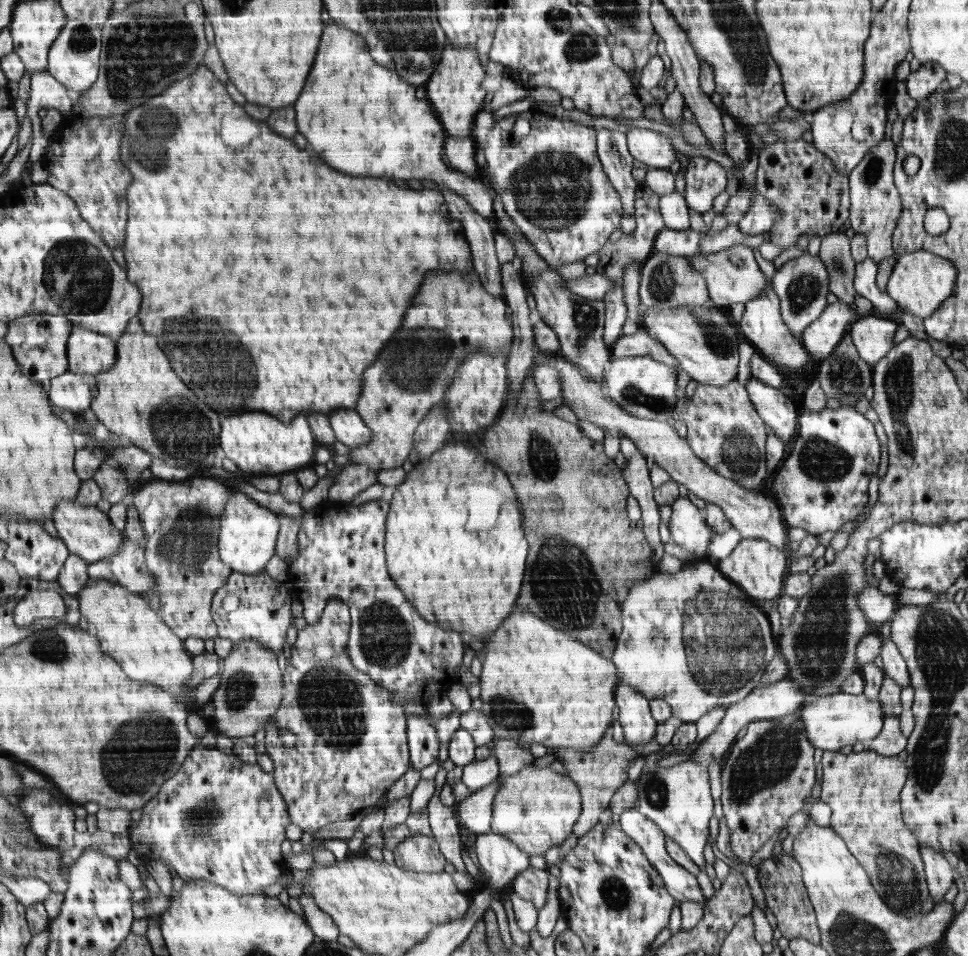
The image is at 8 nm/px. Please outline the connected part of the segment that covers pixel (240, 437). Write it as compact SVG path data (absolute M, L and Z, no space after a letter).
M254 410L224 418L220 444L225 457L230 458L244 476L278 476L279 472L290 473L314 460L314 435L302 415L296 416L292 423L284 424L278 417Z

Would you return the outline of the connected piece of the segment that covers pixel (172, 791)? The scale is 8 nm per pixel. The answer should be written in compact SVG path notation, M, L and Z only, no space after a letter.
M204 747L192 750L172 780L163 784L156 800L143 807L142 817L128 832L131 849L145 862L162 860L184 881L208 880L240 895L262 895L266 894L266 886L278 882L278 876L286 868L280 844L286 838L286 827L292 823L287 802L272 773L264 771L257 763L239 761L234 753Z

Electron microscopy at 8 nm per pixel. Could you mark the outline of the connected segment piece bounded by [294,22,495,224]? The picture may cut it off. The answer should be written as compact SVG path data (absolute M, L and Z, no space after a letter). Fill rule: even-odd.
M330 22L328 32L324 32L324 48L320 48L320 60L316 60L316 72L312 72L312 80L308 80L304 96L300 96L300 100L294 104L296 124L300 124L300 134L306 136L310 148L320 156L320 160L324 160L324 164L332 164L332 168L350 176L400 178L406 181L411 178L428 179L444 184L463 196L480 216L495 224L492 196L488 192L485 194L474 179L444 164L440 152L444 146L445 131L442 130L442 122L430 108L428 99L420 99L415 92L416 86L410 86L408 81L402 80L399 73L378 66L372 60L372 55L368 54L364 38L358 34L334 22Z

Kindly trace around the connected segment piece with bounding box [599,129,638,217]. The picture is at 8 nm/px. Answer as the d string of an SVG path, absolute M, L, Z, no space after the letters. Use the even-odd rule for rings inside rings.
M616 130L599 131L599 156L606 174L614 182L619 195L623 197L624 212L634 217L634 200L638 182L632 177L634 158L627 145L627 134Z

